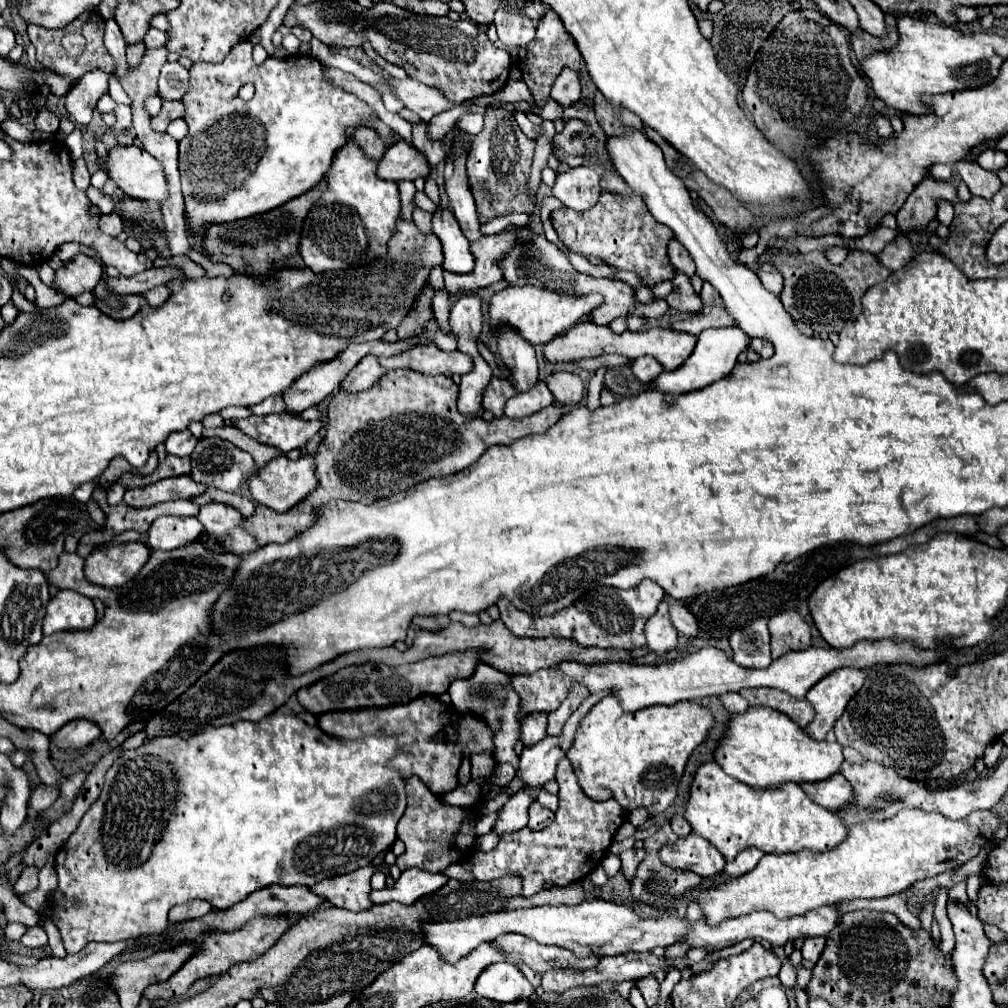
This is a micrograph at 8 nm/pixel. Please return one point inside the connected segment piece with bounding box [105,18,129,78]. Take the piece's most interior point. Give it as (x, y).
(114, 41)

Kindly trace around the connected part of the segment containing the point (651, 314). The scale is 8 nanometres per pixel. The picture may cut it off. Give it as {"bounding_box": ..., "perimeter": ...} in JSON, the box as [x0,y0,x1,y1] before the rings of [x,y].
{"bounding_box":[629,298,669,318],"perimeter":[[[657,298],[655,302],[651,302],[651,304],[641,304],[641,308],[639,306],[631,306],[633,310],[629,312],[631,316],[643,316],[643,318],[659,318],[659,316],[663,316],[663,314],[667,314],[667,310],[669,310],[669,304],[665,302],[665,300],[661,300],[661,298]]]}

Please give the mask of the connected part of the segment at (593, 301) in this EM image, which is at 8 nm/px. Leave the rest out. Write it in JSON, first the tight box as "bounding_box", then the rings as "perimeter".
{"bounding_box":[489,286,601,346],"perimeter":[[[507,286],[499,290],[497,294],[493,294],[489,300],[489,324],[495,330],[501,326],[509,326],[517,330],[523,340],[537,346],[537,344],[547,344],[557,334],[573,328],[581,318],[589,316],[589,312],[597,304],[601,304],[601,296],[597,294],[573,298],[573,296],[561,296],[557,292],[549,292],[549,290],[533,288],[533,286],[521,286],[521,288]]]}

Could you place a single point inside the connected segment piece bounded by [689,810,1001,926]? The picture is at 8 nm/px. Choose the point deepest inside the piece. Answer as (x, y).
(877, 859)

